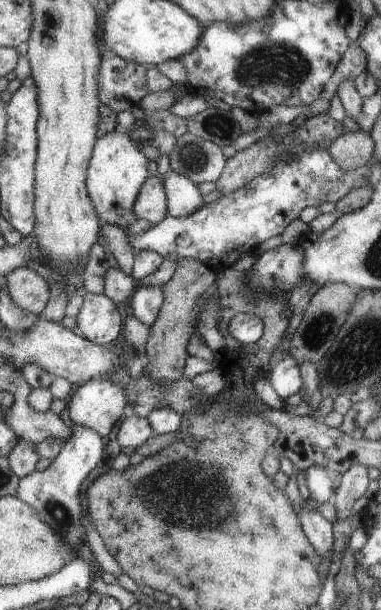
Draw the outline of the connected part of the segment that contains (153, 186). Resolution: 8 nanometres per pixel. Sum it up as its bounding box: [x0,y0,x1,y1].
[135,175,169,226]

